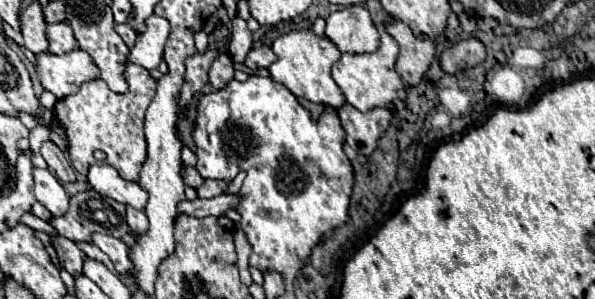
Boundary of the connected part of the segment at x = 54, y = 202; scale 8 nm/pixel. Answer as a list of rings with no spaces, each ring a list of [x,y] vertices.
[[[34,170],[34,196],[52,216],[64,216],[68,210],[68,196],[50,170]]]

